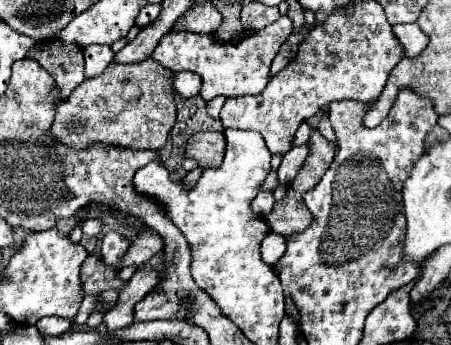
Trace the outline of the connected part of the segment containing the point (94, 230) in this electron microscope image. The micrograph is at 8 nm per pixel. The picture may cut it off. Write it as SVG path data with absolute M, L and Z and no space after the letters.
M88 218L88 220L84 220L84 226L82 226L82 230L84 230L84 234L86 236L100 236L100 232L102 232L102 220L100 218Z

